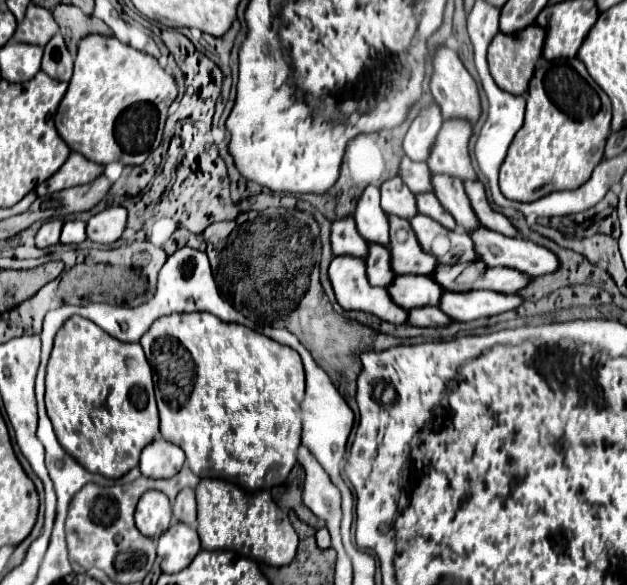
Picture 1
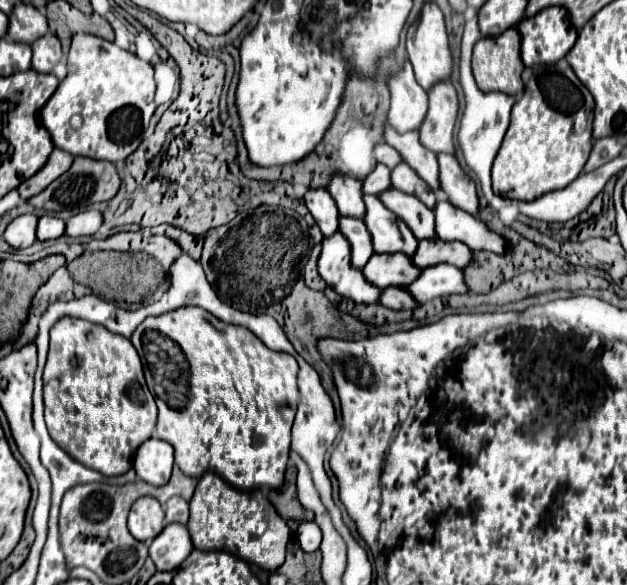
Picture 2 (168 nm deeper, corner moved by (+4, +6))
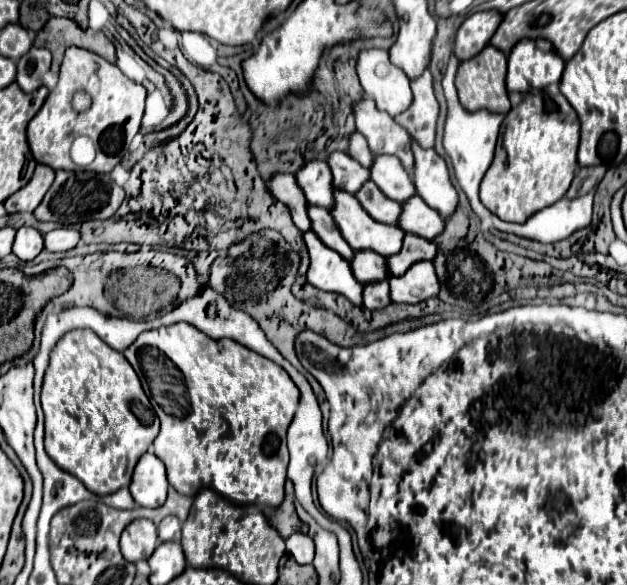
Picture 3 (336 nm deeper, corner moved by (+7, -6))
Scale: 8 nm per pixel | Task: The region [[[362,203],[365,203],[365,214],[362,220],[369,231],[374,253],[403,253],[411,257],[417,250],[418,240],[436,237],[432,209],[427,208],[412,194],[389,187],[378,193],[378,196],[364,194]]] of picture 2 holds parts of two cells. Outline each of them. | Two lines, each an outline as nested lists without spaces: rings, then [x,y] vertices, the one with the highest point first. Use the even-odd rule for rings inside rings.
[[[389,187],[378,193],[378,199],[385,208],[388,208],[409,226],[418,240],[436,237],[433,211],[422,204],[416,196]]]
[[[364,194],[365,214],[362,220],[373,242],[374,253],[403,253],[413,256],[417,250],[418,239],[401,218],[385,208],[378,196]]]

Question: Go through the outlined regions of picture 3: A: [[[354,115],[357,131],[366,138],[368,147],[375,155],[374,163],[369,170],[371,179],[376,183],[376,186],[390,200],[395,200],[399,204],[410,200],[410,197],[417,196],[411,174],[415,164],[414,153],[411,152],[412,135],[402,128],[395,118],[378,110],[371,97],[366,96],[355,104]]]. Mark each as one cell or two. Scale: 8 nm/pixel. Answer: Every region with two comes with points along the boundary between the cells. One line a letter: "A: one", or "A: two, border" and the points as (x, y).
A: two, border (375, 156), (378, 154), (394, 155), (410, 173)

